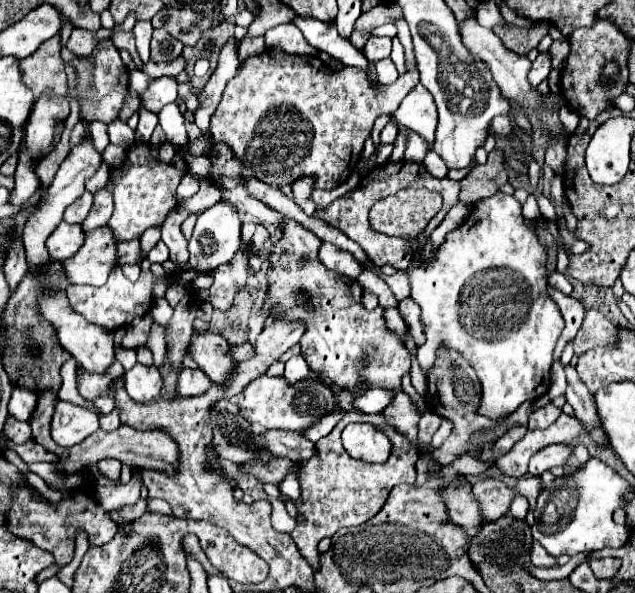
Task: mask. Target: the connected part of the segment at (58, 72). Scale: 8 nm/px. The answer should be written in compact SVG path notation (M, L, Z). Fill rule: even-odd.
M61 33L47 39L33 55L21 63L21 81L33 91L35 101L51 93L55 97L67 95L65 61L61 59Z

